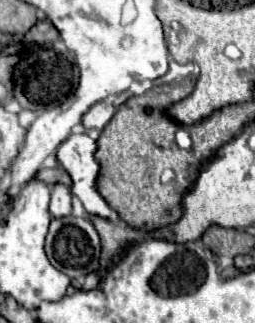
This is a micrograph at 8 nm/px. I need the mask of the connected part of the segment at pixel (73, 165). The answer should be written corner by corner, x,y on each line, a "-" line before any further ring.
75,133
59,145
57,161
73,179
73,195
77,195
89,215
99,215
103,219
117,221
117,211
101,197
97,191
99,163
95,159
97,141
87,133

